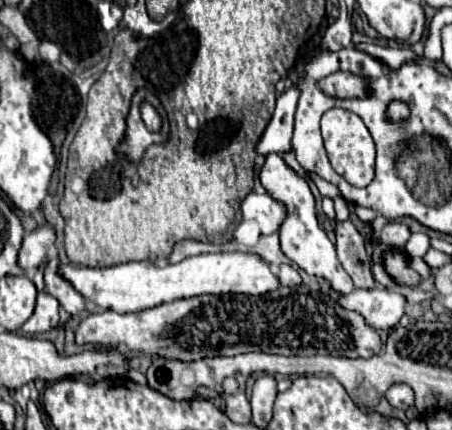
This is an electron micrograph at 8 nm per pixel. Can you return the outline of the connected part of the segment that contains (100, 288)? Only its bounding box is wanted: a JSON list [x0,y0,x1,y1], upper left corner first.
[58,253,280,313]

